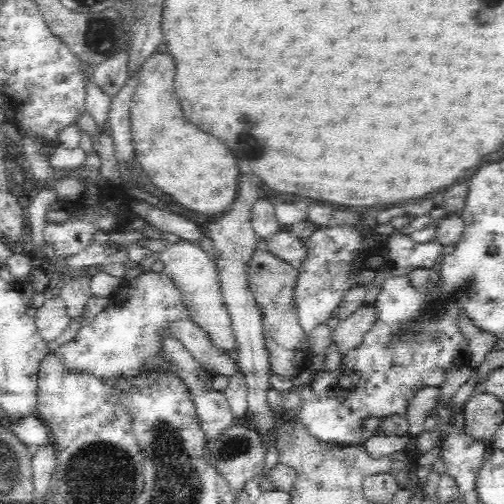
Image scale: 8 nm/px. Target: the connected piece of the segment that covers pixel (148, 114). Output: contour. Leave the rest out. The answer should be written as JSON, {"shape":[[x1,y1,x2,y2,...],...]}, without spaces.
{"shape":[[155,52,151,58,144,61,139,68,139,83,134,91,130,115,130,140,136,152,135,160,140,162,144,174,152,180,152,184,166,196,170,196,178,206,183,206,190,212,202,216,214,216,226,212,240,196,242,174,238,170,236,156,214,136,198,130,194,124,184,120,178,98,174,94,174,62,168,54]]}

